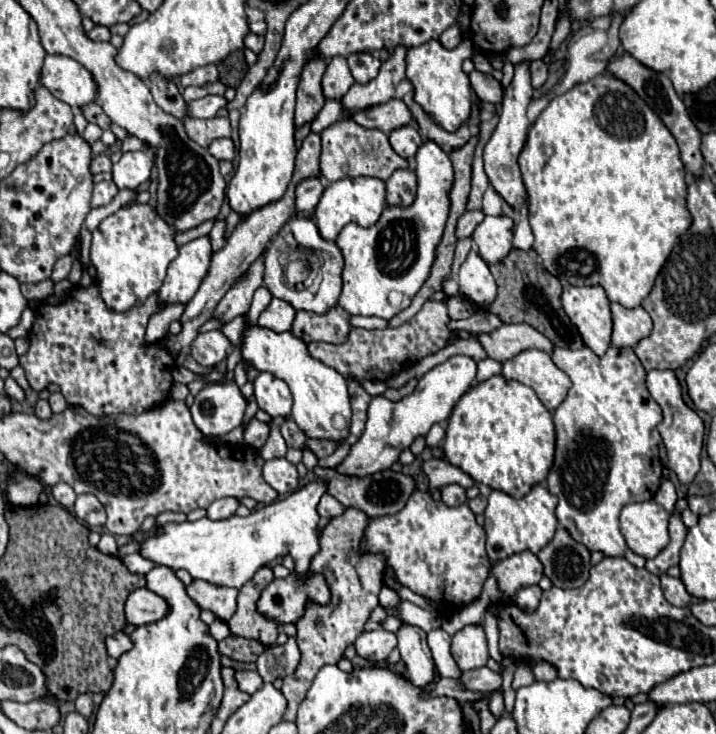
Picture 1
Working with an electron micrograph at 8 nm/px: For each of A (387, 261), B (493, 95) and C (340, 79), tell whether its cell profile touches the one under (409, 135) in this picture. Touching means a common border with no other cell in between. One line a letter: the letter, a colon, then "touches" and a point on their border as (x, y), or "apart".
A: touches (417, 150)
B: apart
C: apart

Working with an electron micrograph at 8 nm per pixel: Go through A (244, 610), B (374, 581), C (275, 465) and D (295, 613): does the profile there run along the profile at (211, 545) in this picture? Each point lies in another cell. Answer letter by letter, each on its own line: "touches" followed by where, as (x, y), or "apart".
A: touches (250, 578)
B: touches (316, 552)
C: touches (292, 492)
D: touches (299, 574)

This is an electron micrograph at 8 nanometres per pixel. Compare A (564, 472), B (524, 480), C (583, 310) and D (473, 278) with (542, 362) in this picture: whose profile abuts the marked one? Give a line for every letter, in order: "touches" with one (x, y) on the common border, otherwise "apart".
A: touches (566, 375)
B: touches (531, 388)
C: apart
D: apart

